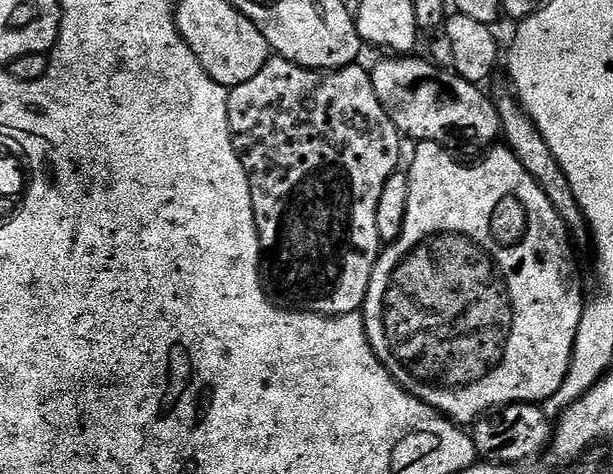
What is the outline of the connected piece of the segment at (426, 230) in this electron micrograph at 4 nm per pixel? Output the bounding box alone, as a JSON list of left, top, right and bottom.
[361,142,585,424]

